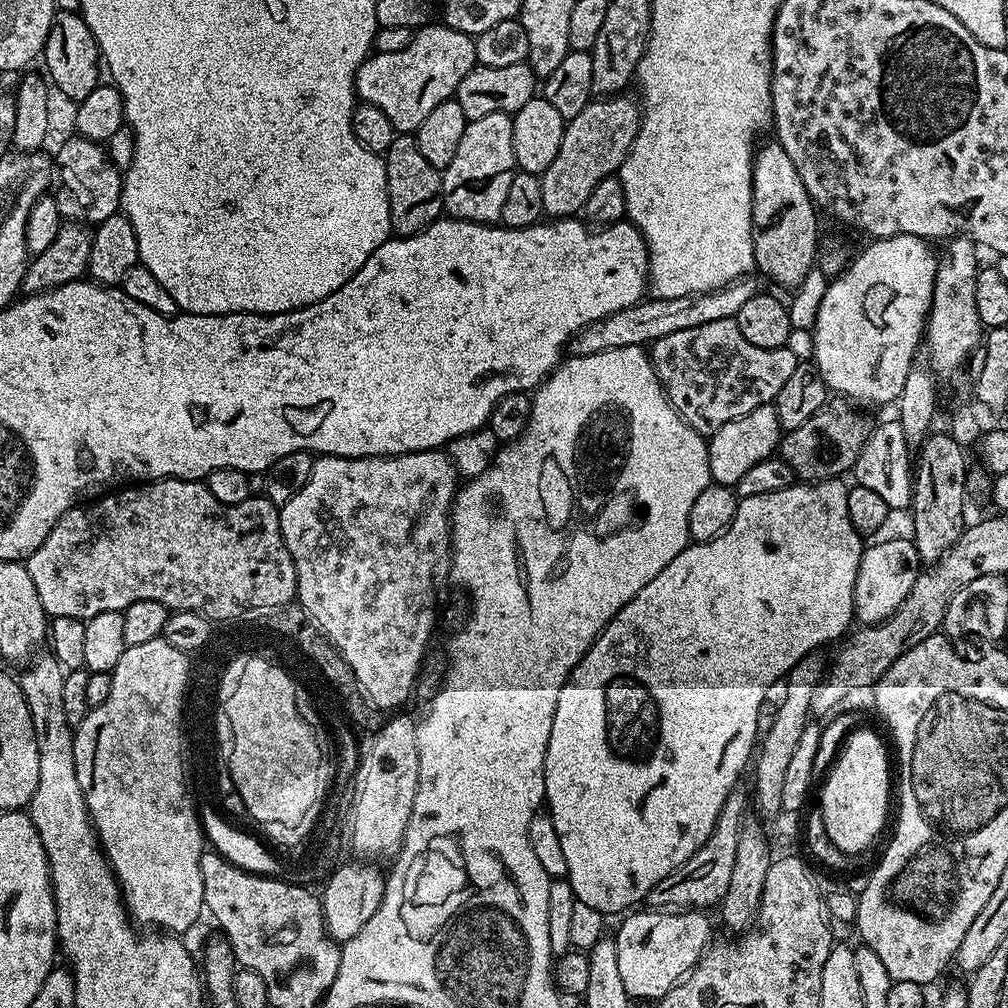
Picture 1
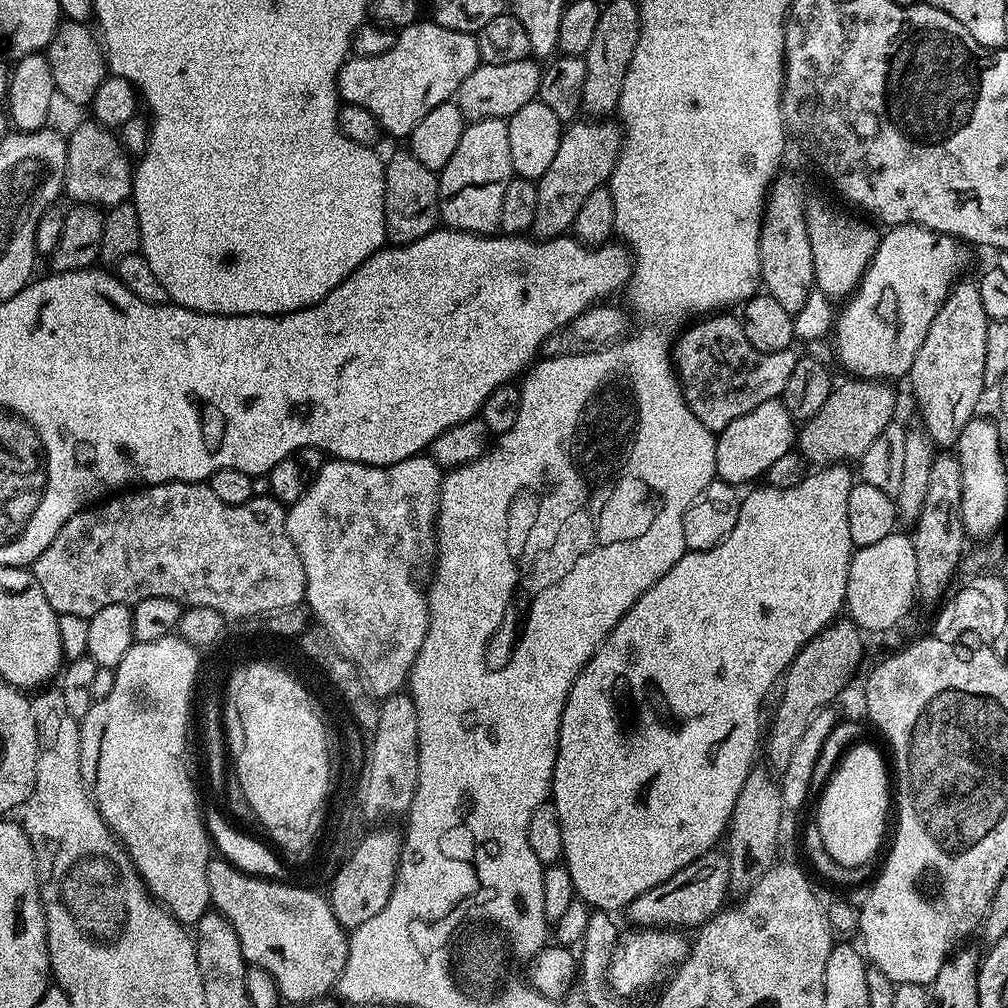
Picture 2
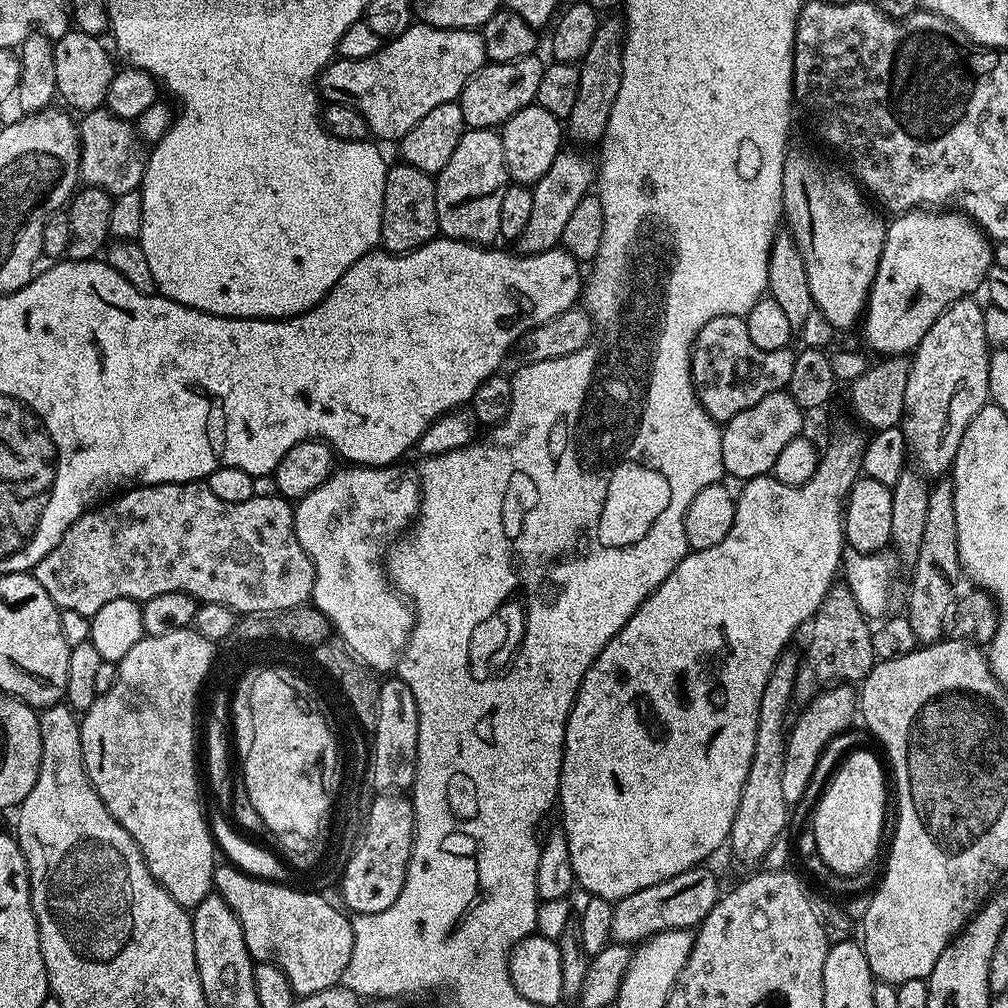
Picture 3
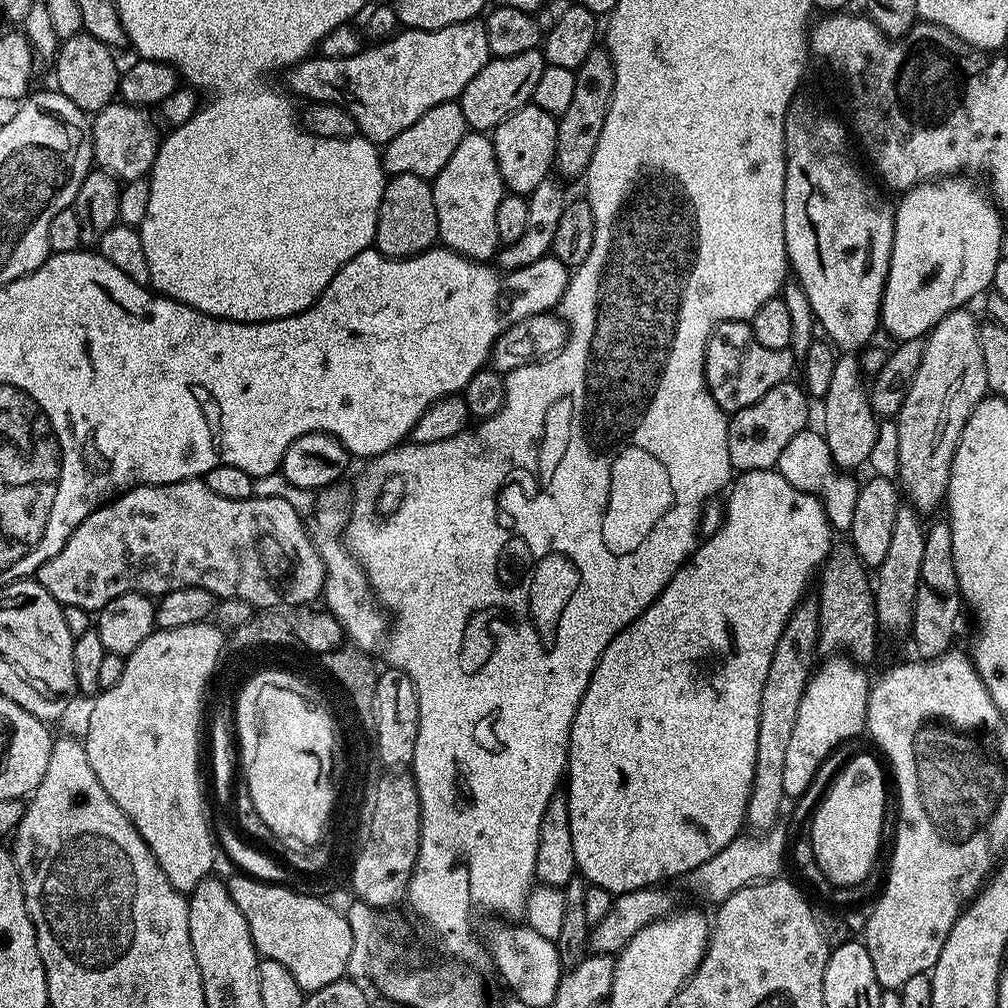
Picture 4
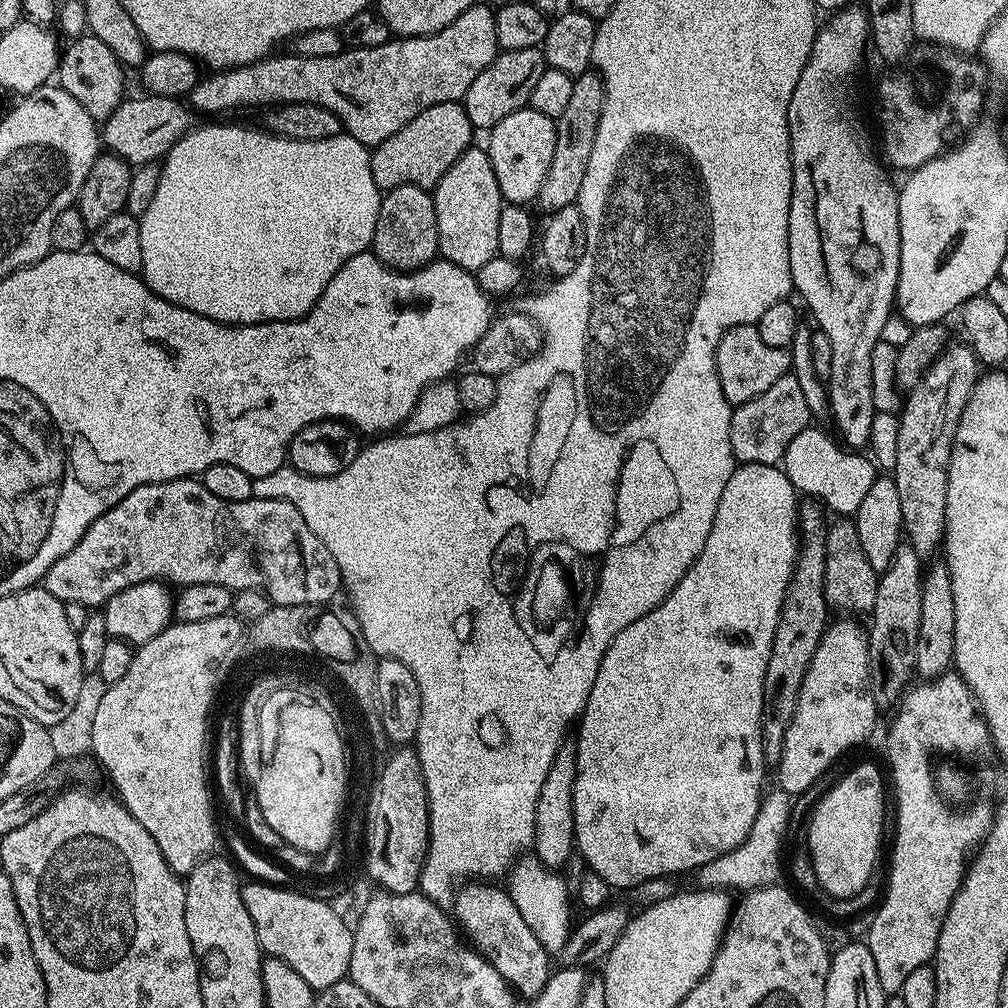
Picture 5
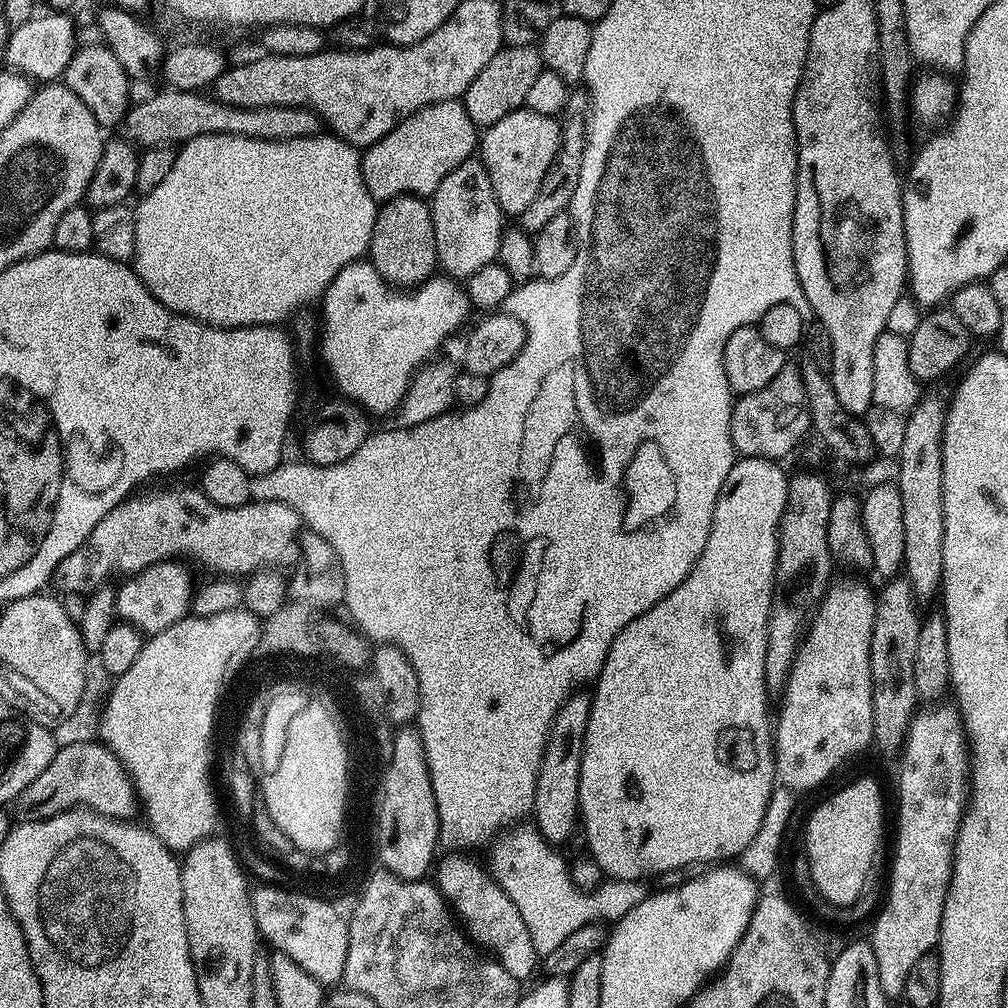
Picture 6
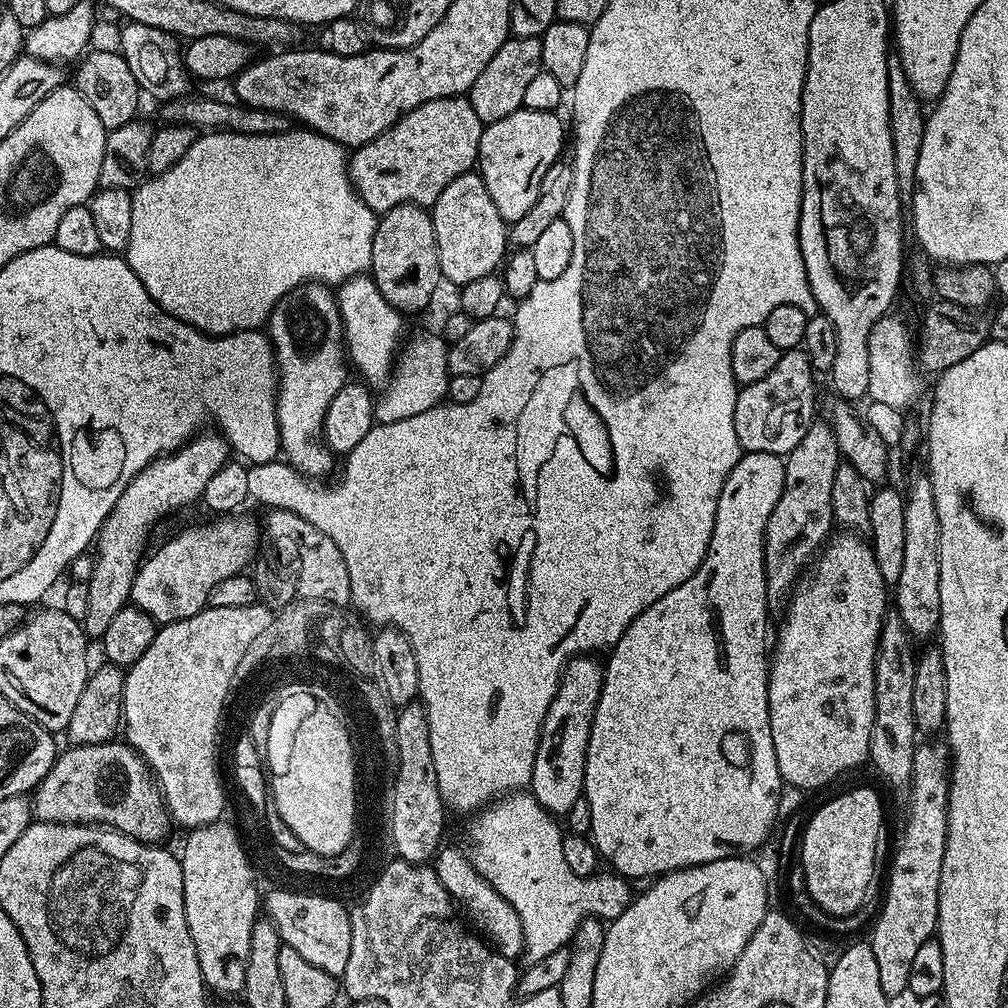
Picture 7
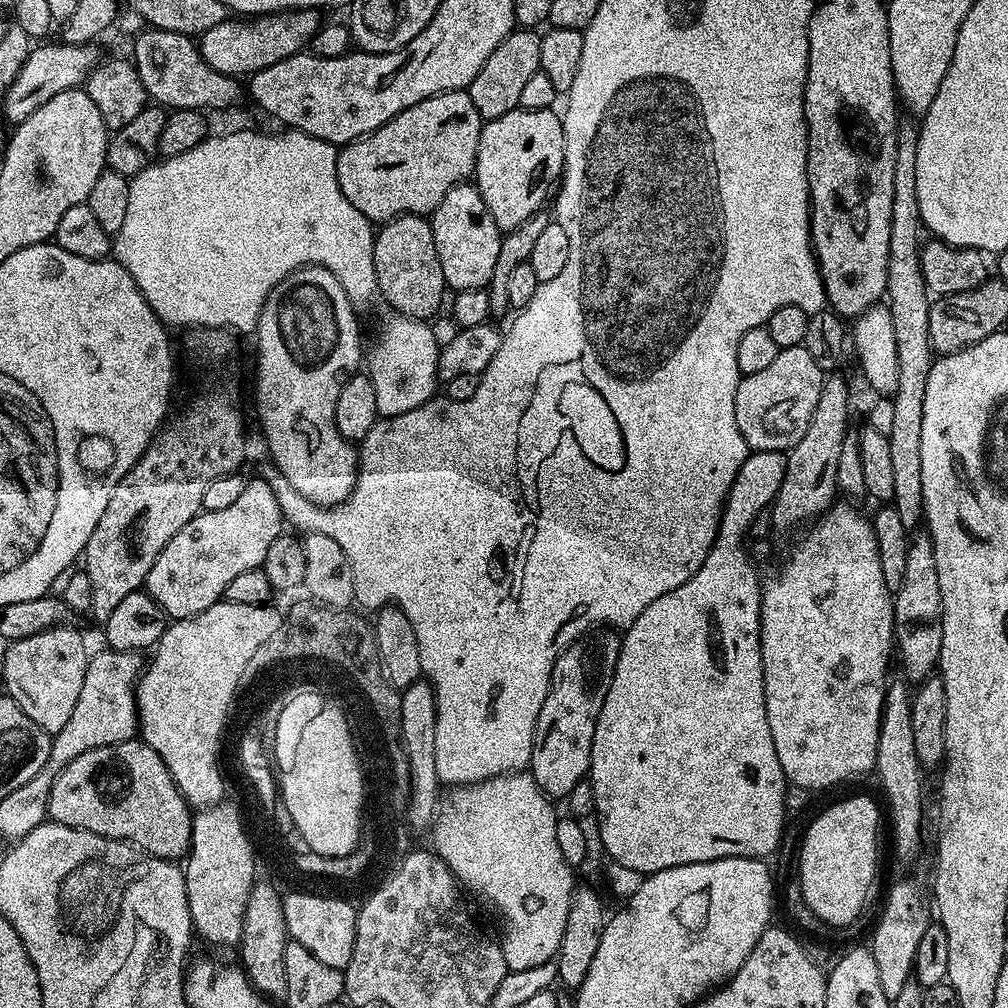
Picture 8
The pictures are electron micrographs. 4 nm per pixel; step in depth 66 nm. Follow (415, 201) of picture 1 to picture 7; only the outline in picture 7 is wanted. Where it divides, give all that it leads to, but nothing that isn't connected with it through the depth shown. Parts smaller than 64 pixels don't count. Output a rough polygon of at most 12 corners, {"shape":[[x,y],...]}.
{"shape":[[432,214],[377,219],[372,280],[402,314],[442,284]]}

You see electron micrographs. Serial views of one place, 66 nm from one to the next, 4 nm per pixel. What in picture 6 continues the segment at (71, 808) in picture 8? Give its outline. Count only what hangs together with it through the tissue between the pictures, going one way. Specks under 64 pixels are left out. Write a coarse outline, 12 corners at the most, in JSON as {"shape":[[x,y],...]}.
{"shape":[[76,740],[14,801],[17,821],[85,807],[131,821],[136,787],[104,743]]}

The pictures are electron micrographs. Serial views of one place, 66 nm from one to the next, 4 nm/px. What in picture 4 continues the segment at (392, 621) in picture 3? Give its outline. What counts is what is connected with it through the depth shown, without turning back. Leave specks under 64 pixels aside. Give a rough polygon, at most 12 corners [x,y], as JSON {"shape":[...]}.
{"shape":[[328,490],[310,535],[324,562],[323,603],[372,654],[390,620],[346,547],[349,505]]}

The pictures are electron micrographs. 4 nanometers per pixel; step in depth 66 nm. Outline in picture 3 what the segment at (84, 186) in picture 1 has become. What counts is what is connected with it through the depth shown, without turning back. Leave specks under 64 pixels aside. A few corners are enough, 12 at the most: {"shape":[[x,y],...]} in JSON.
{"shape":[[107,107],[79,117],[80,180],[140,187],[146,148]]}

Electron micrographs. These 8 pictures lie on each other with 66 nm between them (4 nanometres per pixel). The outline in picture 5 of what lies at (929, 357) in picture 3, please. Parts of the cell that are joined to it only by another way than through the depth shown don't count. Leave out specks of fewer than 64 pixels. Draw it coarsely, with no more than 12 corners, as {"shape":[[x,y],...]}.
{"shape":[[949,343],[898,413],[903,535],[941,551],[952,444],[982,375]]}

